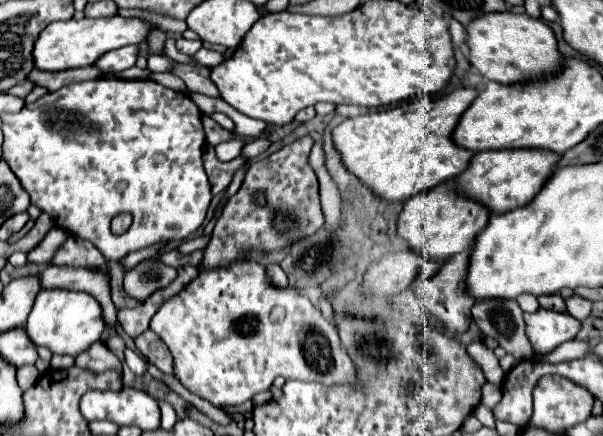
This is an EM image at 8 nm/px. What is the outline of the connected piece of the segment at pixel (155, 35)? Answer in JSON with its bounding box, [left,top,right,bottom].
[149,32,175,54]

